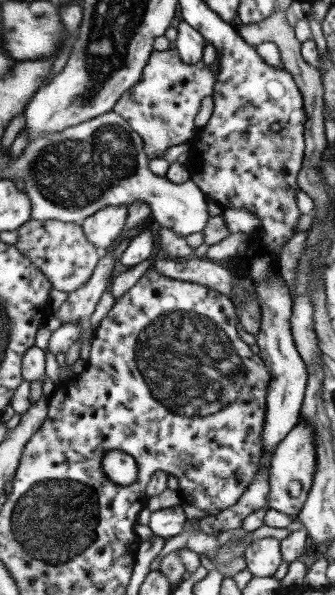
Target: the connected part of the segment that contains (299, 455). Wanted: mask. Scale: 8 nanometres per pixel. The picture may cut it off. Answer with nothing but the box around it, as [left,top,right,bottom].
[267,420,316,515]

